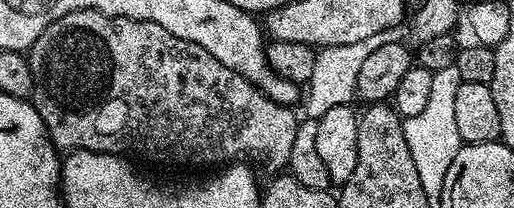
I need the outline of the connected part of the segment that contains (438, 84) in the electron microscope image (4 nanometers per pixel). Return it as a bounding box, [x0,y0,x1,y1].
[404,65,462,189]

